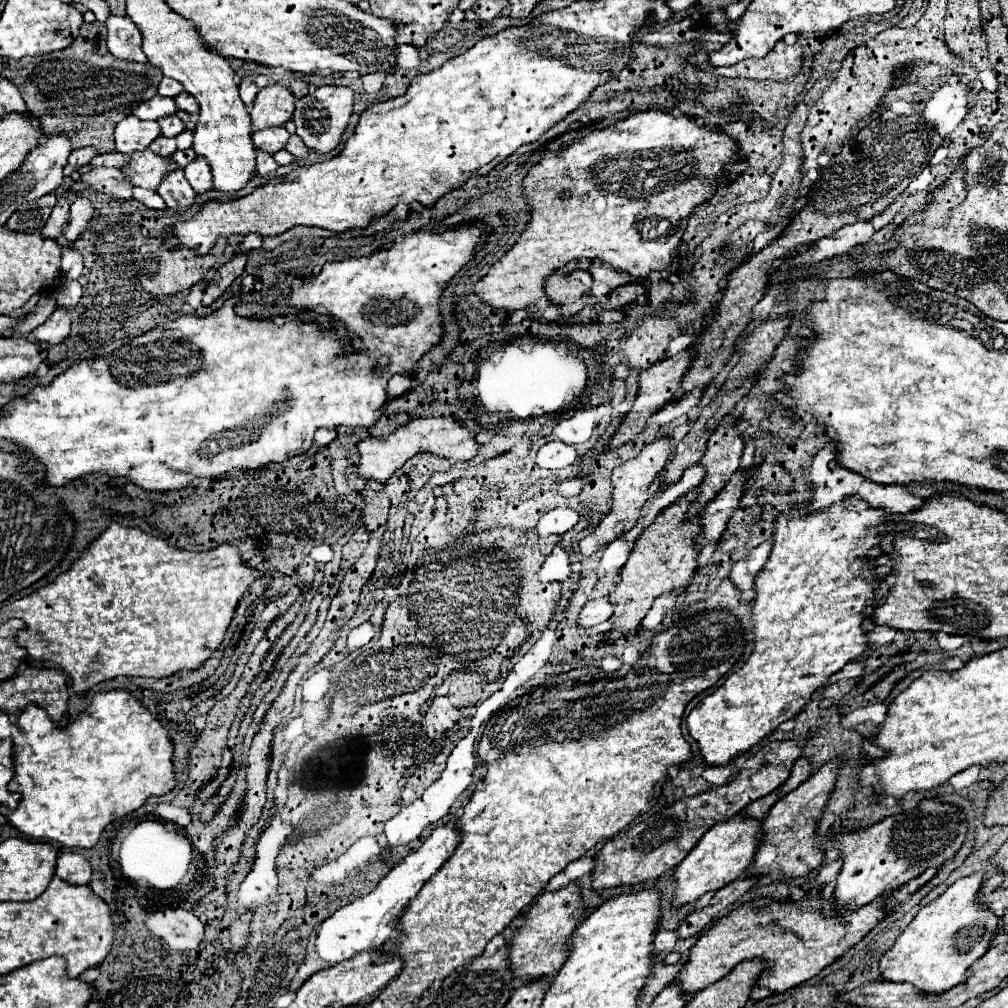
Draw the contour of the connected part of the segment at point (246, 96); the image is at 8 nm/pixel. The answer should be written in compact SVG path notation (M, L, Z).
M254 76L242 78L242 84L240 84L240 98L242 98L242 102L244 102L246 106L252 104L252 100L256 98L256 92L258 92L258 88L256 88L256 84L254 84Z

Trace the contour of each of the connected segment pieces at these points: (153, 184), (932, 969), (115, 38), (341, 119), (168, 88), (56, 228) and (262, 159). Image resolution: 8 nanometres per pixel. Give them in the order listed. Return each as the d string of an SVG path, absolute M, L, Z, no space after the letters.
M144 150L144 152L132 154L130 166L124 168L124 174L128 174L134 186L156 190L160 186L160 180L174 170L176 170L176 164L172 158L162 158L150 150Z
M984 872L956 880L946 892L924 906L910 926L880 960L880 972L890 982L910 982L926 994L940 994L966 980L970 966L982 958L996 936L998 916L978 902Z
M110 16L106 20L108 28L108 50L124 60L132 62L146 62L144 52L140 48L142 44L142 32L136 28L136 24L124 16Z
M320 86L314 94L308 94L296 100L296 110L292 118L296 124L296 134L304 140L306 148L318 154L328 154L342 140L342 134L346 132L350 116L352 116L352 106L354 106L354 92L350 88Z
M162 78L158 94L168 96L168 98L176 98L176 96L182 94L182 92L184 92L184 86L182 86L182 84L178 84L178 82L172 80L172 78Z
M60 198L58 204L54 206L54 210L52 210L48 222L46 222L46 228L42 230L42 236L44 236L44 238L54 238L54 240L60 238L62 226L64 226L64 222L68 220L68 208L70 208L70 204L68 204L64 198Z
M256 150L256 160L258 160L258 174L260 176L268 176L270 172L274 172L278 168L276 160L270 154L264 154L260 150Z

